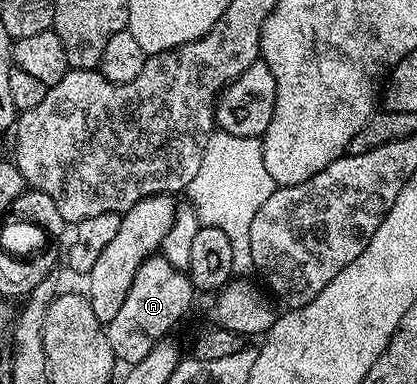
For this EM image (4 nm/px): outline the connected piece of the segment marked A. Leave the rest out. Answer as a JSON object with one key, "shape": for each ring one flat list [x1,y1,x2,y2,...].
{"shape":[[153,255,143,262,135,273,132,285,128,289,120,311,104,325,110,350,123,366,129,367,140,363,158,341,167,336,166,333,194,305,196,290,189,276,183,270,172,267,168,259,161,255]]}

